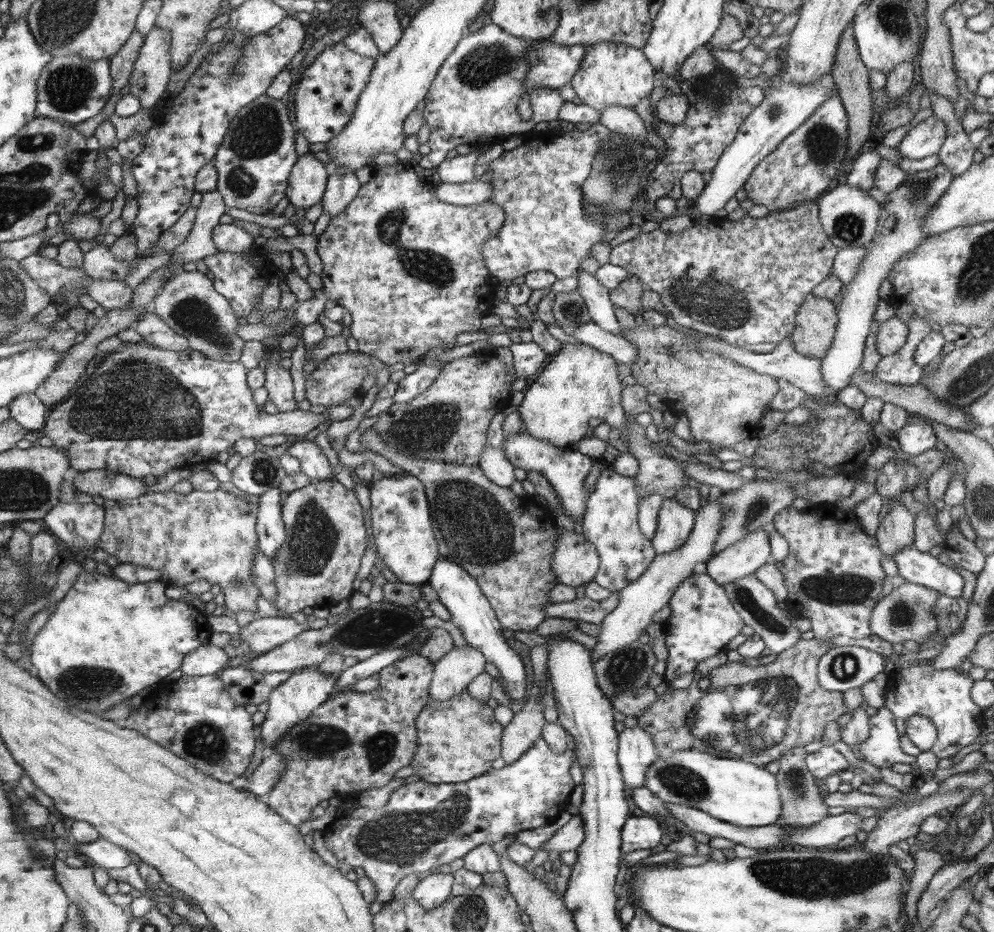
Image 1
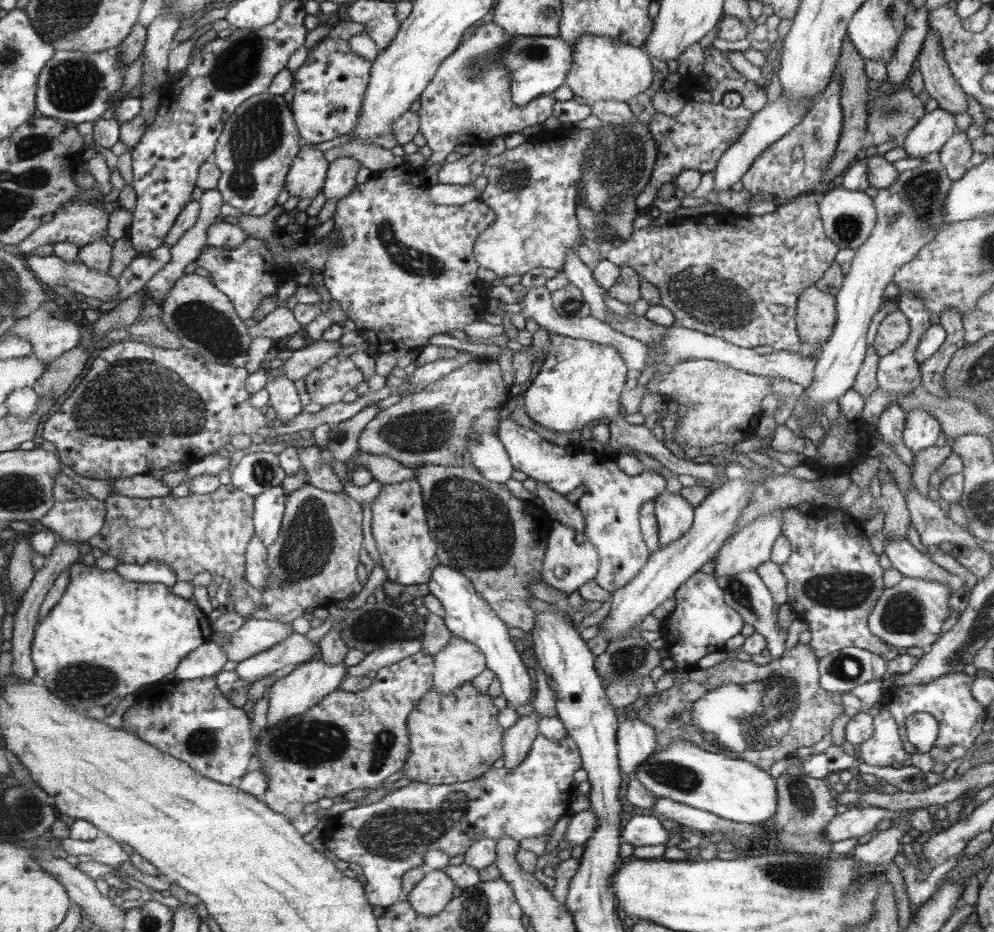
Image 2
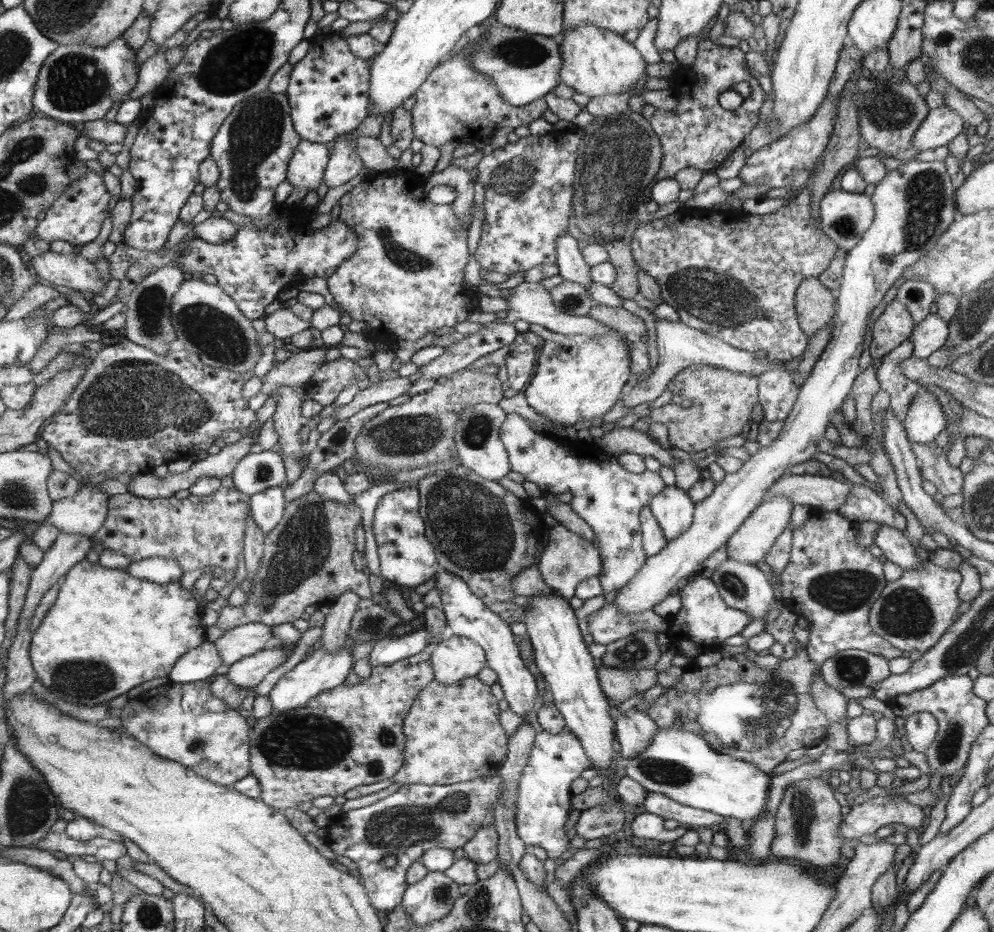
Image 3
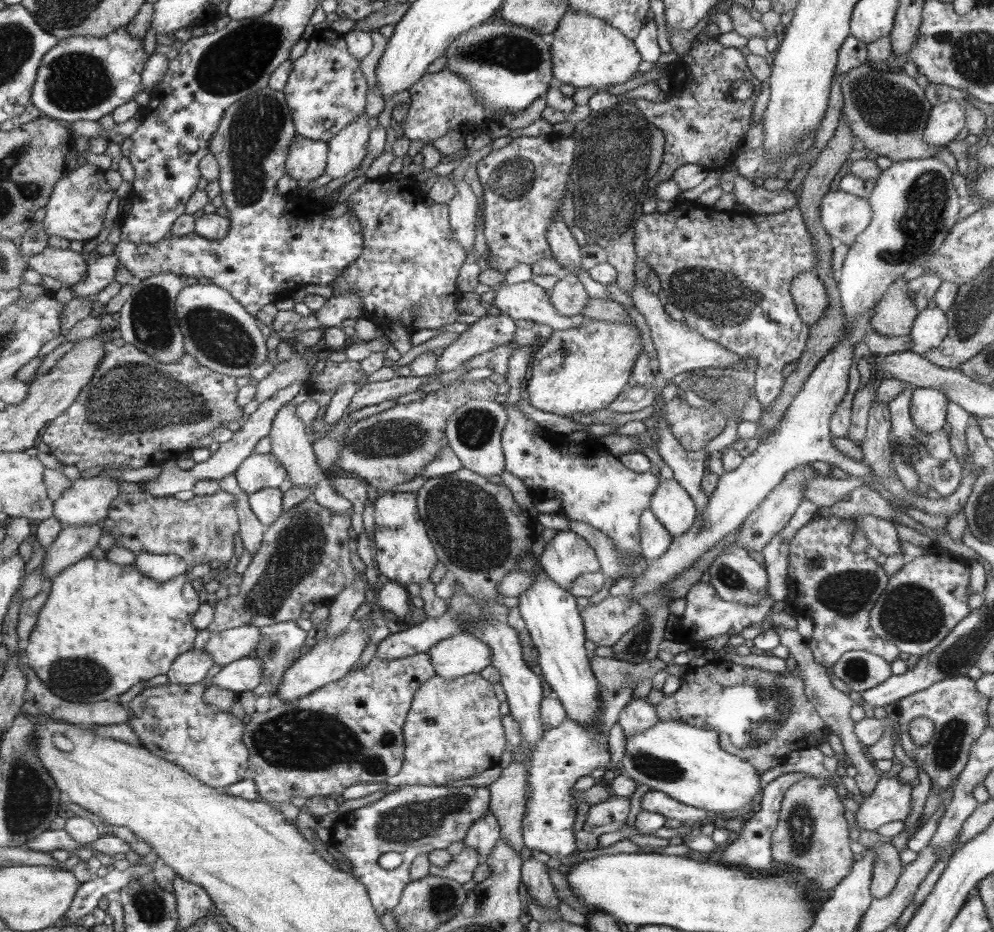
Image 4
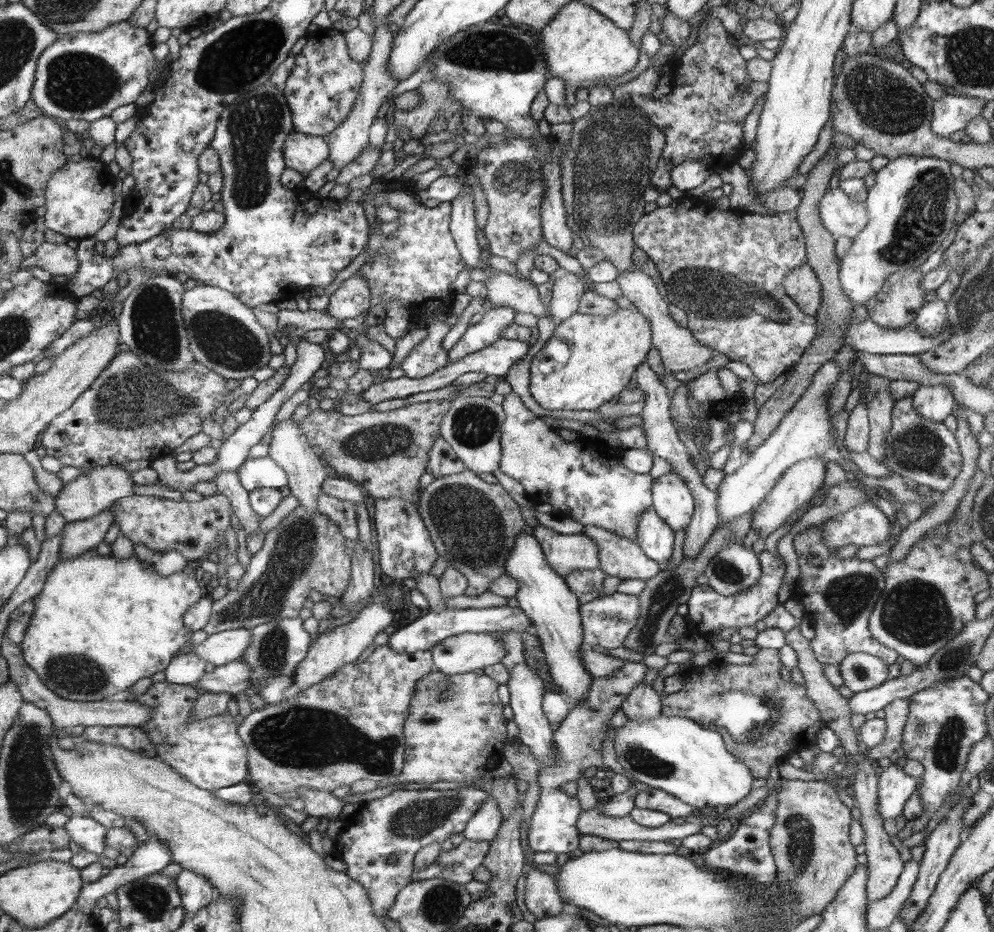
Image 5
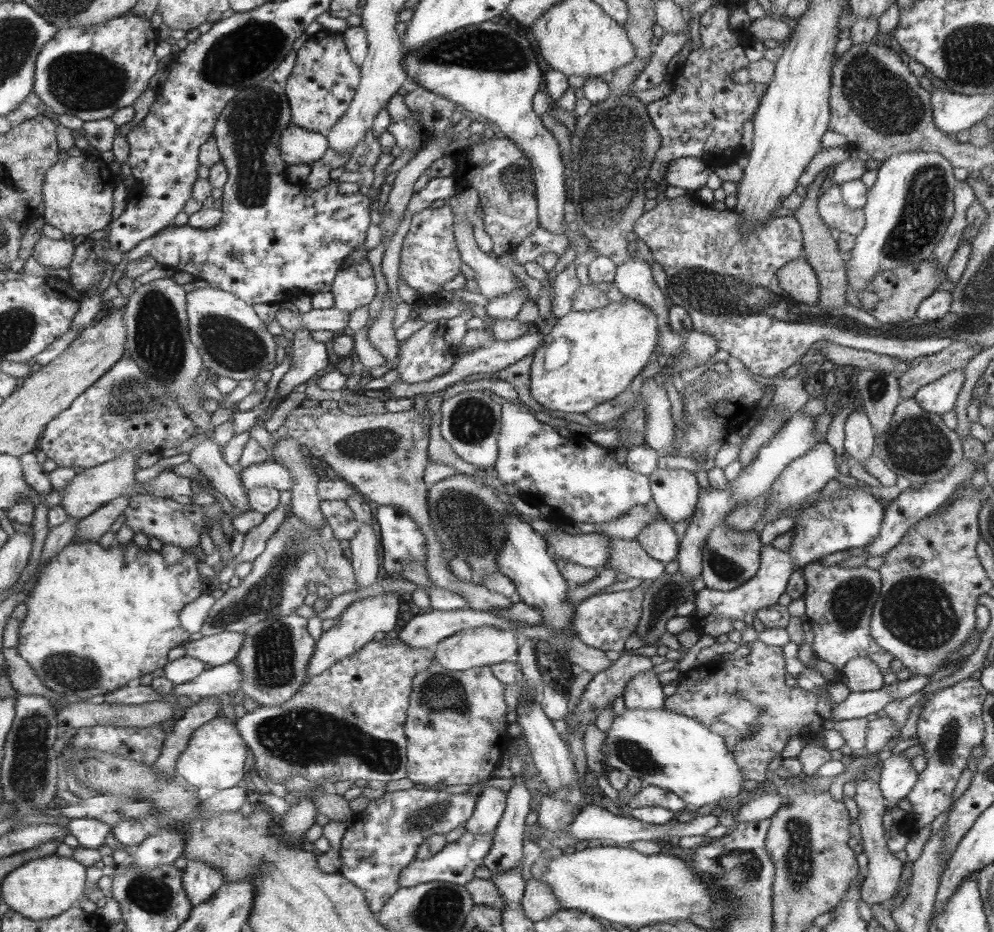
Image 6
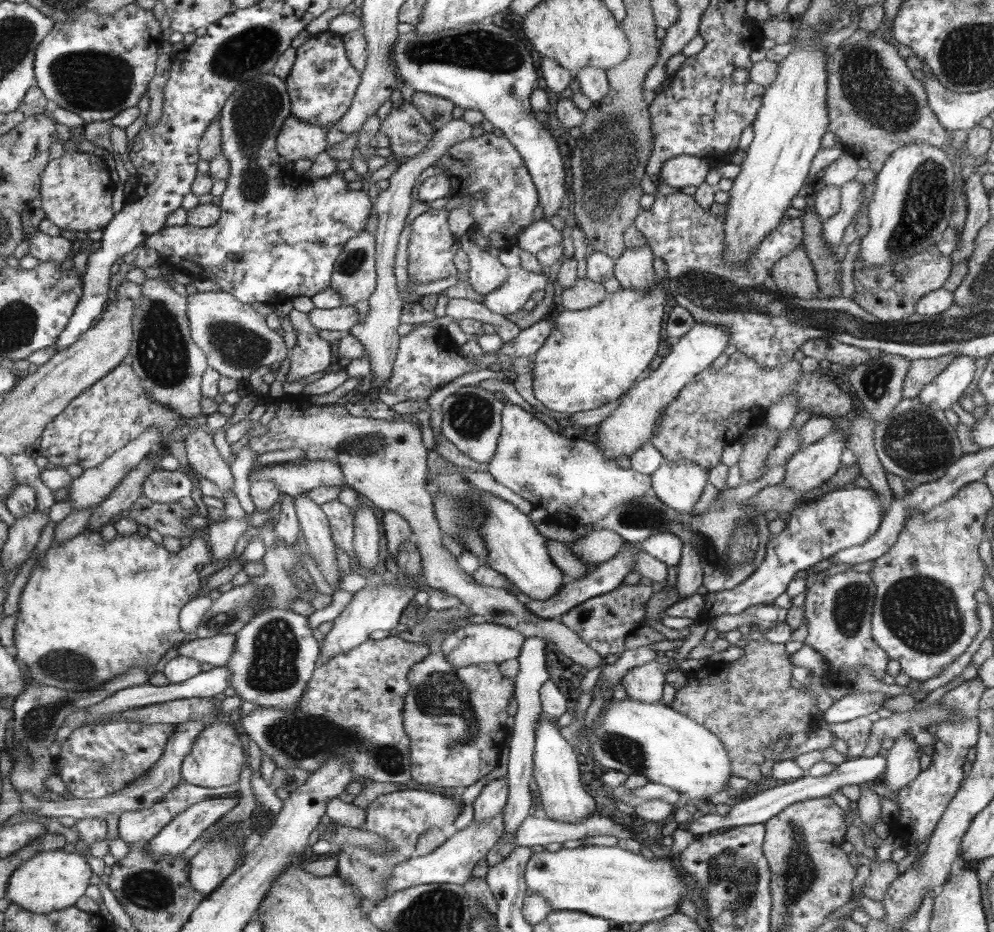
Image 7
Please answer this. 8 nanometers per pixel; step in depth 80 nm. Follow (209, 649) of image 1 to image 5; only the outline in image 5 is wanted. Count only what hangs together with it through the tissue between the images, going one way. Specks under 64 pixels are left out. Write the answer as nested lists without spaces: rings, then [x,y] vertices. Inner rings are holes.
[[[180,653],[170,661],[163,674],[166,681],[176,685],[196,685],[206,674],[206,661],[196,653]]]

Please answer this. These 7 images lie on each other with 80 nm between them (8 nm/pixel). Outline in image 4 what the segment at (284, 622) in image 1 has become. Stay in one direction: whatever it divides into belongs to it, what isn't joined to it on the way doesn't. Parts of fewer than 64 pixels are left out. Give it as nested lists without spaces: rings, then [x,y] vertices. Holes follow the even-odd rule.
[[[244,625],[211,633],[204,649],[212,655],[216,664],[226,666],[235,660],[252,656],[260,639],[260,627]]]

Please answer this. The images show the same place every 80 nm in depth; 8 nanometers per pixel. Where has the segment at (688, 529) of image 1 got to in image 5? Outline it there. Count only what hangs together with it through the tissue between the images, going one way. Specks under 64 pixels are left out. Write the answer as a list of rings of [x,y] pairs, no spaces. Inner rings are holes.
[[[671,471],[653,480],[653,506],[672,530],[686,530],[696,509],[696,499],[686,487],[686,479]]]

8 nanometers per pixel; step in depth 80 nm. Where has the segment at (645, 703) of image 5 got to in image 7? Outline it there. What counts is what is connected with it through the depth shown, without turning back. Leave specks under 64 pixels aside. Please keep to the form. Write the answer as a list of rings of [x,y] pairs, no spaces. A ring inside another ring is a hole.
[[[654,661],[638,665],[628,670],[622,678],[622,685],[627,697],[638,702],[660,704],[662,702],[662,689],[666,683],[665,674],[675,667]]]

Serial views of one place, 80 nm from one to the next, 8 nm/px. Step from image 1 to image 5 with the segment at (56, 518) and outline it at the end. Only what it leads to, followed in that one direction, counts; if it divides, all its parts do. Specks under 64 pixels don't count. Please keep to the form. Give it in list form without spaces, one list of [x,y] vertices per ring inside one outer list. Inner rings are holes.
[[[109,465],[108,467],[96,467],[89,474],[76,478],[72,482],[63,485],[56,498],[56,509],[68,523],[80,520],[88,520],[103,510],[108,510],[116,502],[116,499],[131,495],[133,482],[131,474],[122,469],[122,465]]]

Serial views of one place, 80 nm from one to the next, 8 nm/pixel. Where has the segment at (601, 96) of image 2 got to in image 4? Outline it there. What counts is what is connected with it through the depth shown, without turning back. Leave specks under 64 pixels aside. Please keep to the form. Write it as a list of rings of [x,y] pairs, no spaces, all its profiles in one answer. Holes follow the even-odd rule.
[[[569,8],[561,24],[550,35],[553,36],[550,46],[553,47],[554,78],[559,80],[559,84],[572,84],[576,89],[606,91],[610,84],[622,84],[636,76],[642,62],[633,39],[622,34],[617,27],[610,26],[605,19],[580,10]]]

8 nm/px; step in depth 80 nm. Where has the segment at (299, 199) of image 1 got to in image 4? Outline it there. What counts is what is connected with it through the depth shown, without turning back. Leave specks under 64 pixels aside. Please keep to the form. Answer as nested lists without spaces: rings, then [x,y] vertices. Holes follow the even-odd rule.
[[[299,134],[289,147],[286,172],[301,183],[301,180],[316,180],[324,174],[329,143],[304,138]]]

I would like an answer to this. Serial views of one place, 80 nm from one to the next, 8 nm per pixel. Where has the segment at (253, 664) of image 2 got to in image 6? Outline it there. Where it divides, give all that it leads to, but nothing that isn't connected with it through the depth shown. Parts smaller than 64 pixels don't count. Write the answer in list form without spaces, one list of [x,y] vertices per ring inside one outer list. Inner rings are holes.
[[[233,662],[205,669],[198,677],[189,682],[174,685],[175,695],[189,696],[194,699],[218,697],[220,694],[236,693],[241,689],[242,672]]]

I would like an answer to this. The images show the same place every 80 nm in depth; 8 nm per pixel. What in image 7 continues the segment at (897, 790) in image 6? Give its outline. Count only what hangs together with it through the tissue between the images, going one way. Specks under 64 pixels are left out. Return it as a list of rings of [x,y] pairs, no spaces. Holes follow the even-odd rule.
[[[903,734],[895,739],[895,743],[888,749],[886,768],[881,778],[888,790],[895,792],[908,786],[922,772],[919,758],[923,753],[919,747],[914,737]]]

